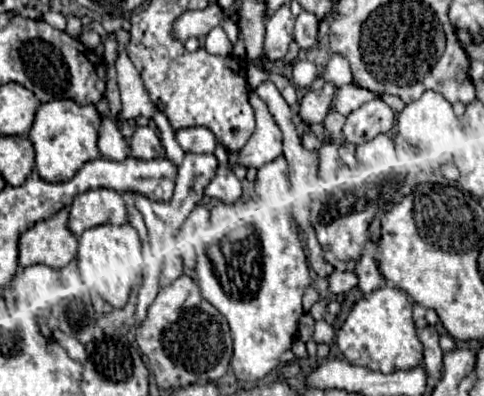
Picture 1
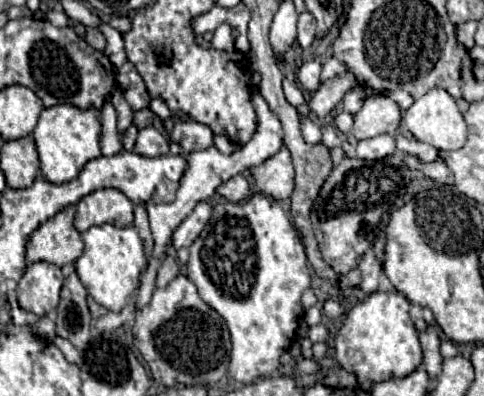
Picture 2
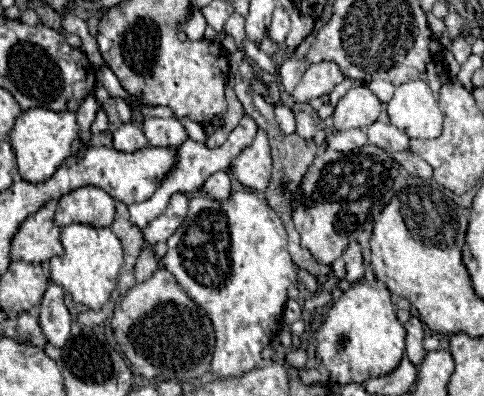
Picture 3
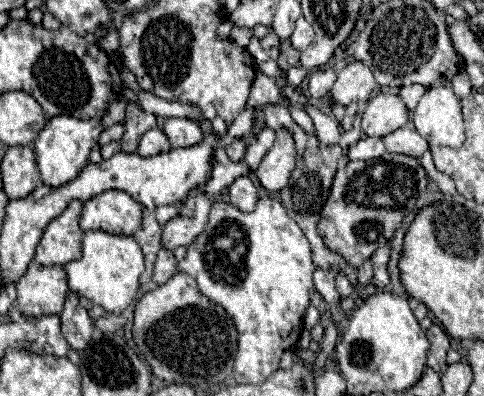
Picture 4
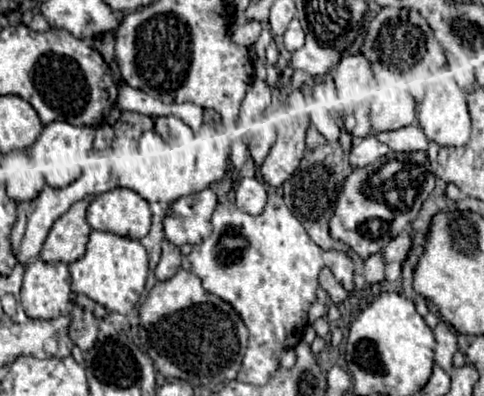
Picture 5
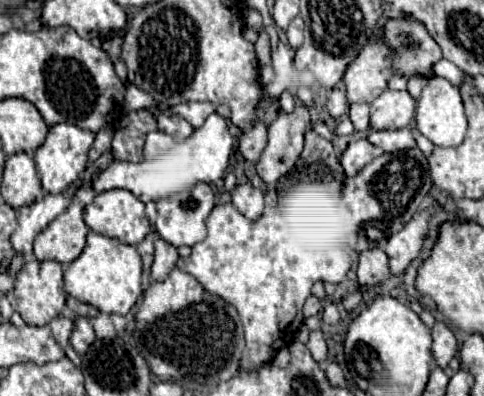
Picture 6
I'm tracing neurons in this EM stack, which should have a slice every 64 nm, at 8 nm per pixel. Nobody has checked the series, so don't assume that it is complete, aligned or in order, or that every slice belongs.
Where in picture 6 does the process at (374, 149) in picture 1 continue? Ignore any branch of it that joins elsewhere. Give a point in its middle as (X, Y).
(359, 153)

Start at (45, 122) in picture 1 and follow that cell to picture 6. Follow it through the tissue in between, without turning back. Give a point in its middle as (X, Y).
(63, 158)

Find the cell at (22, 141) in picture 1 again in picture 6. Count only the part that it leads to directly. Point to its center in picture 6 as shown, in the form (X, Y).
(21, 185)

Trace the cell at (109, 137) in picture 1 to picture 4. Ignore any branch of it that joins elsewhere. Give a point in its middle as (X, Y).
(117, 112)

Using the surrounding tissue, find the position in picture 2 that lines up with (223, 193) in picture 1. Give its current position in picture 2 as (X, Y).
(227, 191)

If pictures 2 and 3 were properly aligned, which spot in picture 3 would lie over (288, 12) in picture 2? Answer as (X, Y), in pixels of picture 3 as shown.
(263, 6)

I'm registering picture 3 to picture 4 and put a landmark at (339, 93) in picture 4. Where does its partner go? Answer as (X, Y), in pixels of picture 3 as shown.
(315, 86)

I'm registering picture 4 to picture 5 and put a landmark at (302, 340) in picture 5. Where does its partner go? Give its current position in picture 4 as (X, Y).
(297, 341)

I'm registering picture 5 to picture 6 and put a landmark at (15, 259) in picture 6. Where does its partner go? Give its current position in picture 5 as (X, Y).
(20, 258)

